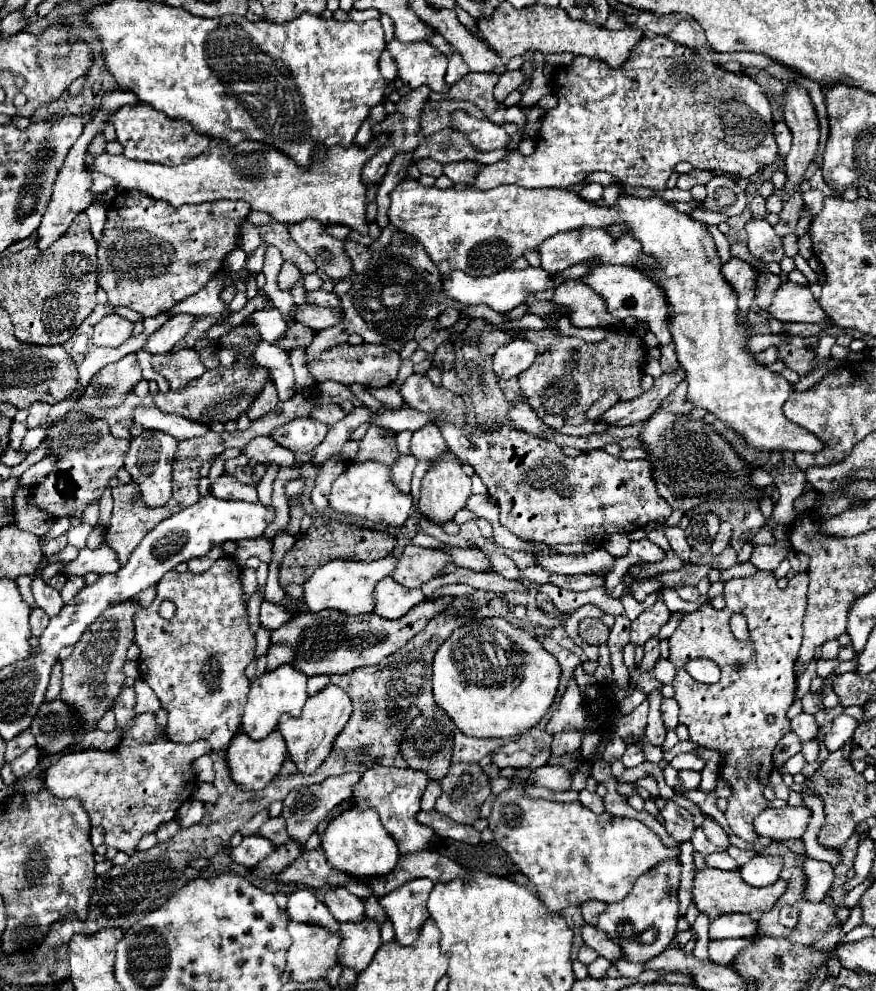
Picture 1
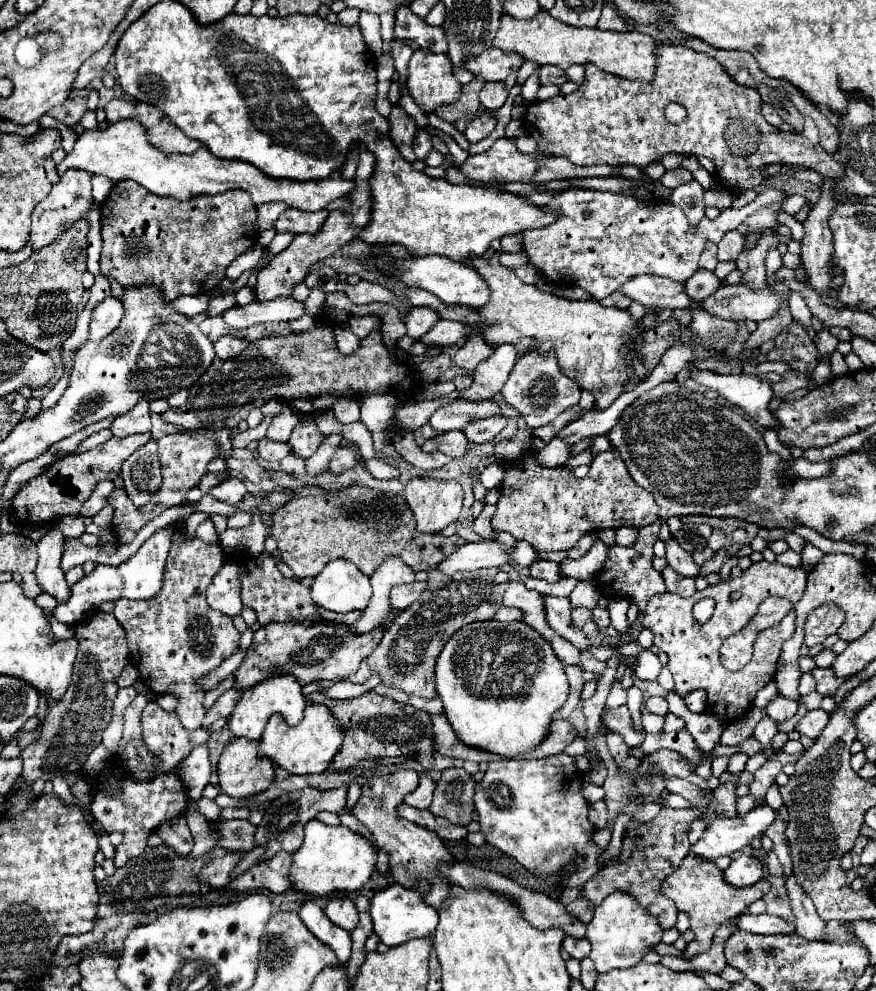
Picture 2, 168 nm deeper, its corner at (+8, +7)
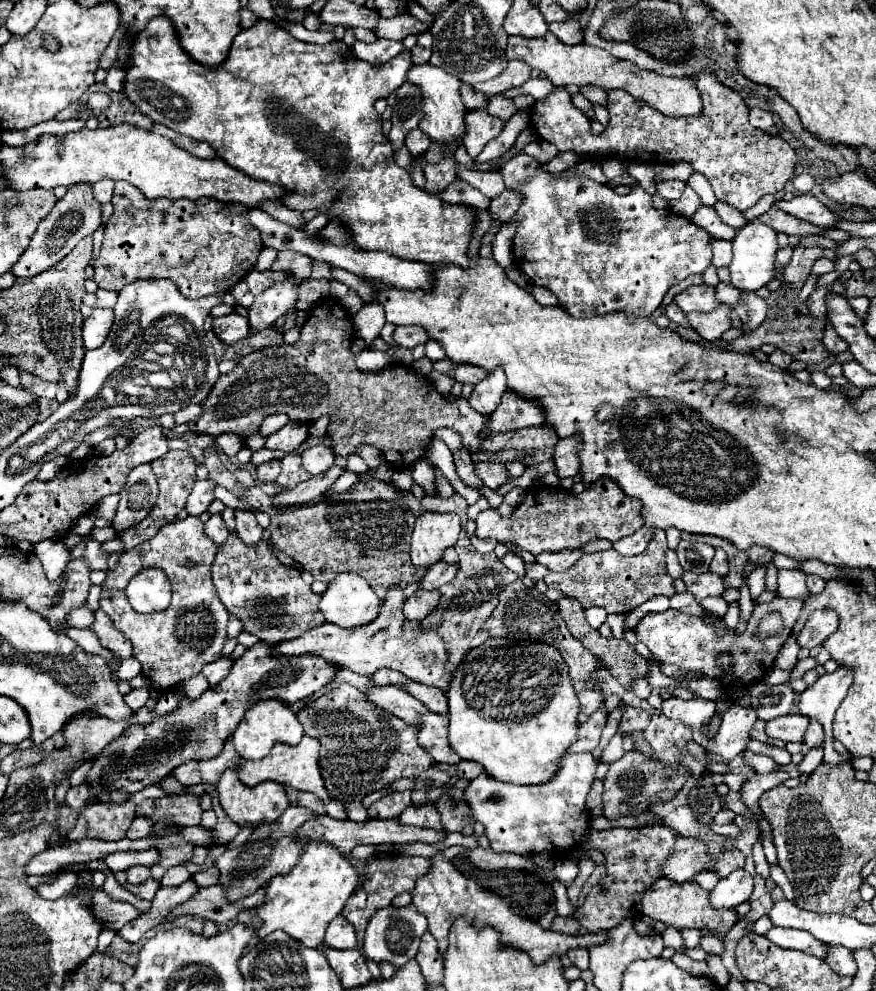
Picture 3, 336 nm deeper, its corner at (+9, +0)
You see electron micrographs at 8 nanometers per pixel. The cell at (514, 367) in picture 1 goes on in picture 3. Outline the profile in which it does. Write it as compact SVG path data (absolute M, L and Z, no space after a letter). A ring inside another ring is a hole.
M496 367L492 373L488 373L488 377L484 381L480 381L474 387L472 395L468 397L468 403L470 403L472 409L490 415L498 407L504 391L506 391L504 369L502 367Z

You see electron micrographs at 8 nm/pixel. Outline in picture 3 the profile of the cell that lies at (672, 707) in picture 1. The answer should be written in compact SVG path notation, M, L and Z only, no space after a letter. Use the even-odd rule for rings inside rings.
M626 707L622 721L620 721L620 733L624 733L624 731L644 731L650 723L650 717L652 717L650 711Z

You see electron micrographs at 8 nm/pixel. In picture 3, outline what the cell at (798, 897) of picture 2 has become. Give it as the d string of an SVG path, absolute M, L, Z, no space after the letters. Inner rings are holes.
M828 947L826 963L840 975L852 975L856 973L856 961L852 957L852 951L844 947Z

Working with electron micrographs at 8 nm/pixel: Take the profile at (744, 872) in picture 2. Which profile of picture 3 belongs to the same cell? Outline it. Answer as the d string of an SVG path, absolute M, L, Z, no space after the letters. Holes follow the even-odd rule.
M736 869L728 877L720 879L718 885L710 891L710 905L720 907L738 907L742 901L750 899L754 889L752 875L744 869Z

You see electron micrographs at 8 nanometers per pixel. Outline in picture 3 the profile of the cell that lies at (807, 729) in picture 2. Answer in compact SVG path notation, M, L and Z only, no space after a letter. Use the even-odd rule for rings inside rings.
M782 715L780 719L772 719L772 723L766 723L766 733L772 739L782 739L786 741L804 741L806 729L808 729L810 719L804 715Z

